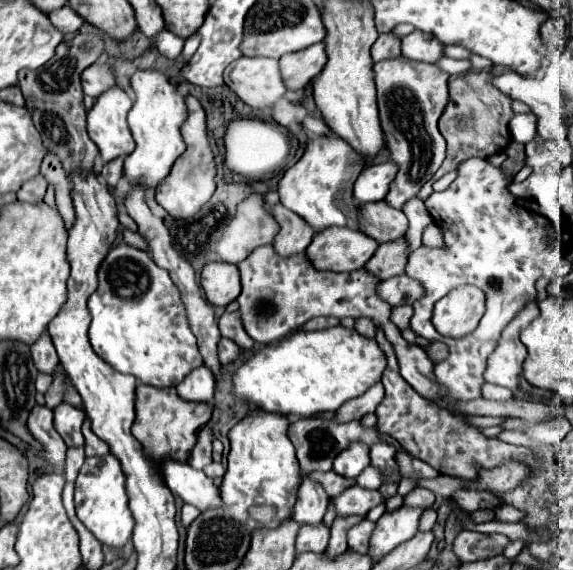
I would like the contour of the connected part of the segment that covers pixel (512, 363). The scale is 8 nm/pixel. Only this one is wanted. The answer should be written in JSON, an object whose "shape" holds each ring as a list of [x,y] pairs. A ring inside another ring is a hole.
{"shape":[[[533,300],[503,330],[495,352],[487,358],[487,370],[485,370],[487,382],[505,386],[509,390],[517,390],[519,376],[523,370],[523,360],[527,356],[527,348],[521,344],[519,334],[529,322],[533,322],[533,318],[537,318],[537,314],[539,314],[537,302]]]}

